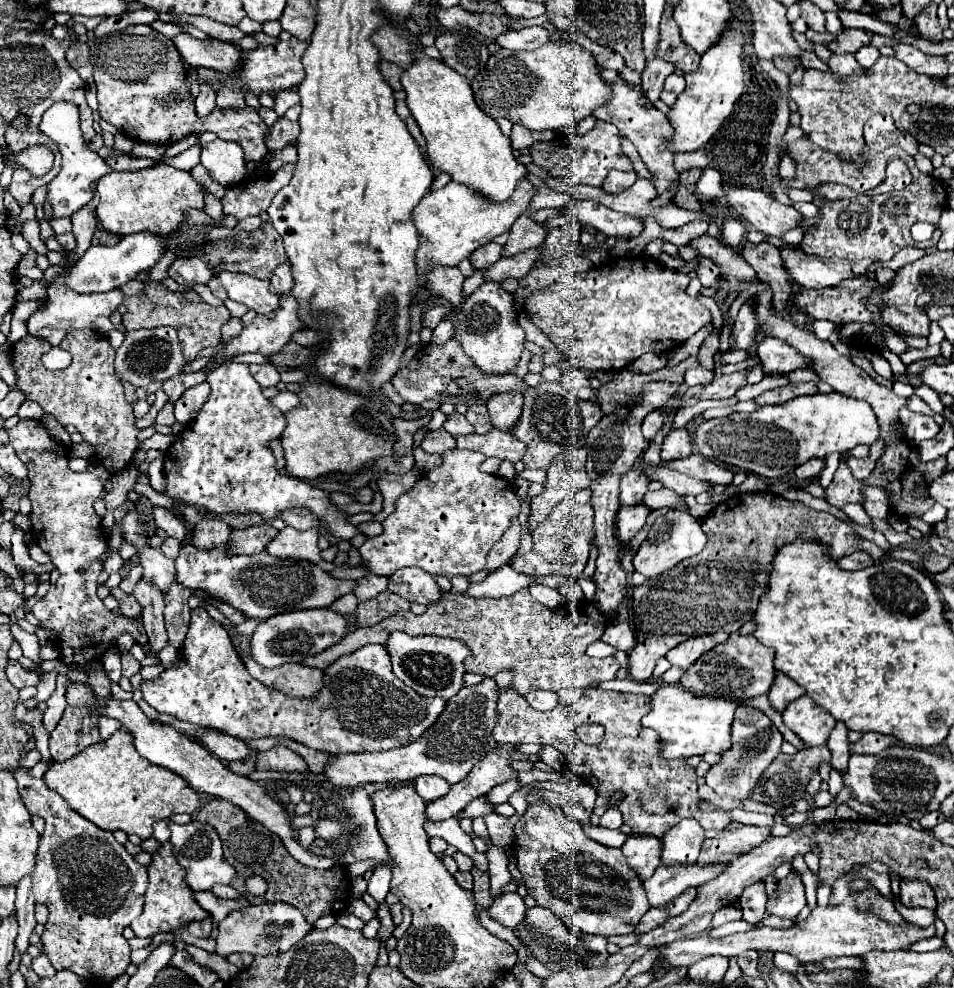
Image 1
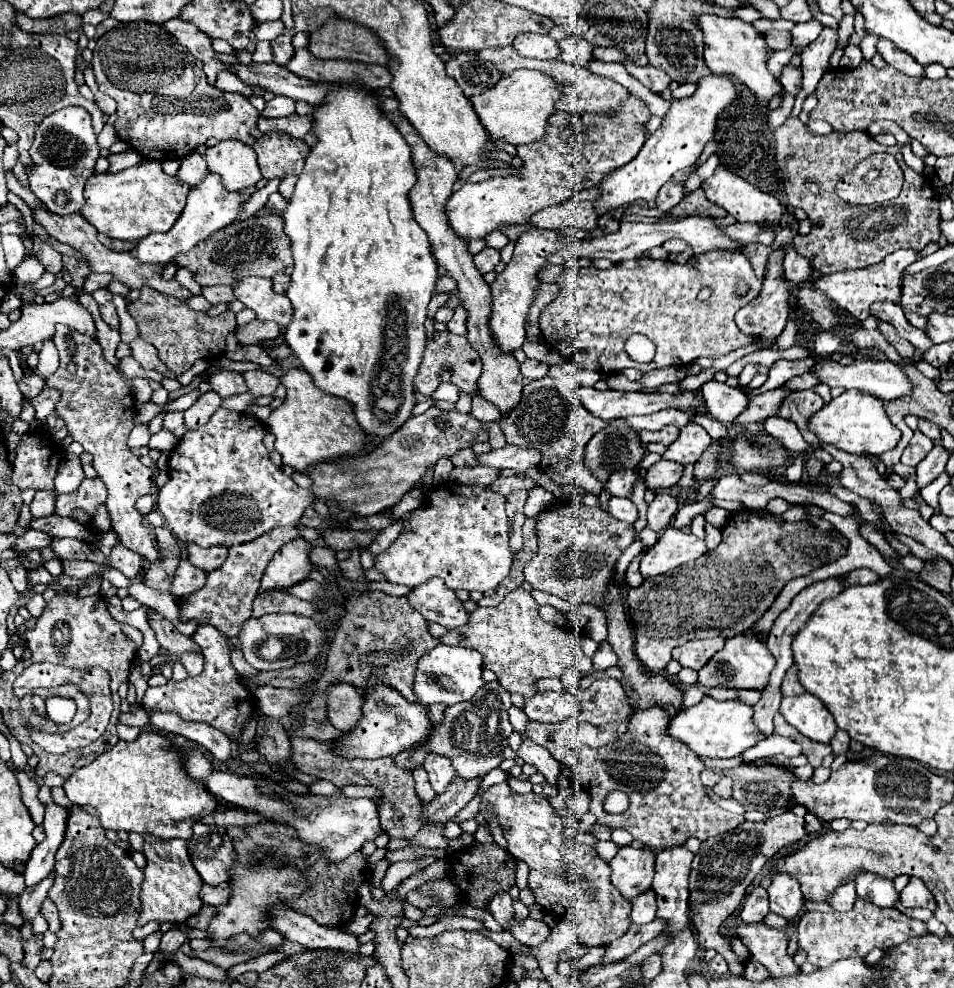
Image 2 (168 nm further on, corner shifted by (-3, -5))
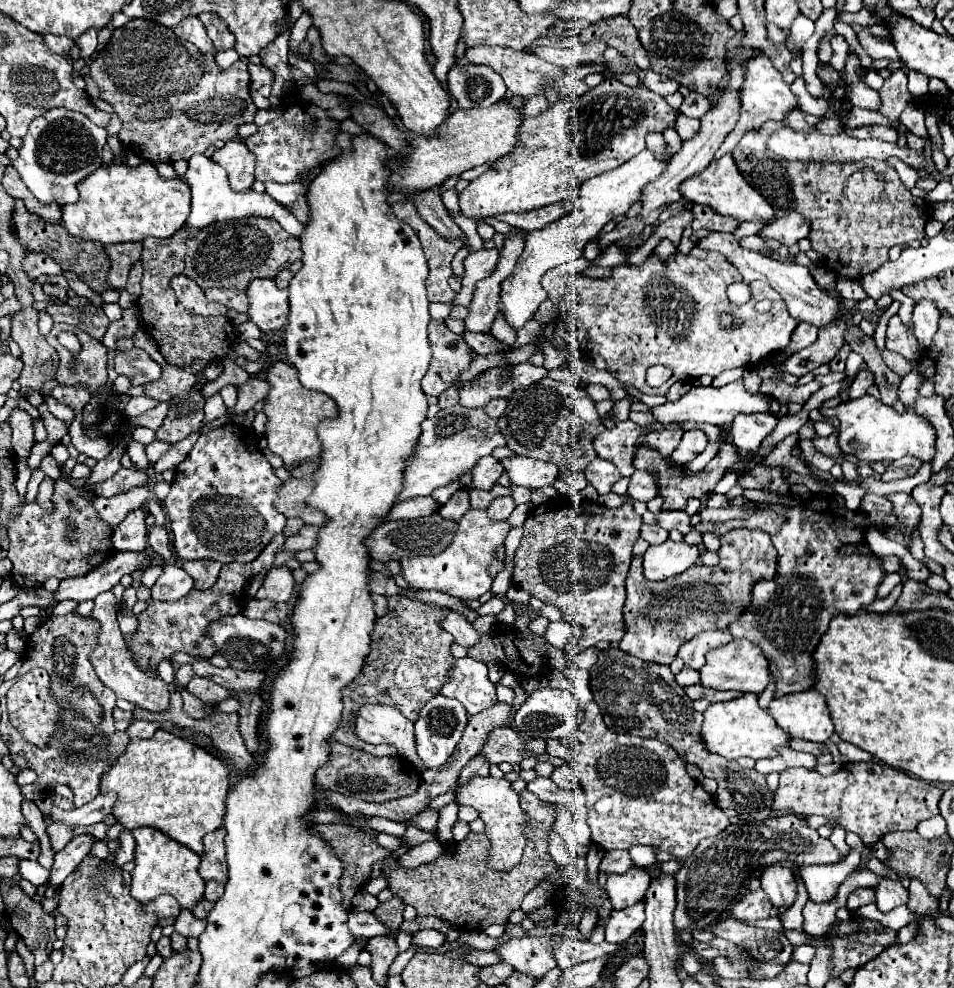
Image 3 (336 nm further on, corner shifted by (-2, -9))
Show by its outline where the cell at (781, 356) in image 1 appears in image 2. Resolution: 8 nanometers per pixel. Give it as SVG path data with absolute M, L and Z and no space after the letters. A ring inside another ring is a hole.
M817 359L817 363L809 369L811 375L815 375L821 383L829 387L845 387L845 389L861 389L865 393L871 393L883 401L891 401L897 397L905 397L913 393L911 379L897 367L893 361L853 361L851 365L841 365L831 359Z

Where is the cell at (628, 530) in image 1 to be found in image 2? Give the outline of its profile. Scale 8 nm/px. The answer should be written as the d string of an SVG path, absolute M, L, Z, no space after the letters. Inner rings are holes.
M657 493L647 511L647 527L653 529L655 533L661 533L665 527L669 527L675 511L677 511L677 499L669 493Z

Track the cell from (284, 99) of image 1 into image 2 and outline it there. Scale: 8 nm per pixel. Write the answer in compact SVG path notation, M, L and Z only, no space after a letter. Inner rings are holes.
M273 97L273 99L265 105L261 117L277 119L277 117L289 117L289 115L293 115L293 113L295 113L295 101L293 101L293 99L289 99L289 97Z

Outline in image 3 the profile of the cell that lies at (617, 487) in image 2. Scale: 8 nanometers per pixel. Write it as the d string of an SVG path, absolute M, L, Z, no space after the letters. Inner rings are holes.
M598 457L584 469L584 475L586 475L588 483L590 483L600 495L610 493L612 485L622 477L622 475L618 473L618 469L614 469L614 465L610 465L610 461L602 461L602 459L598 459Z

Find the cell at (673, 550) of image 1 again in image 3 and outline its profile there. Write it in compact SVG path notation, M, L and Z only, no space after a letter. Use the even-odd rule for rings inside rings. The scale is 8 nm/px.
M664 541L660 545L648 547L644 553L644 577L650 581L668 579L686 571L698 557L698 547L684 541Z

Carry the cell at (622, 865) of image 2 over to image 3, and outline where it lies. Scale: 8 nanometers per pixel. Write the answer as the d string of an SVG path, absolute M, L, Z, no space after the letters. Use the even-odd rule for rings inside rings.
M630 869L626 875L610 875L606 881L608 897L614 909L626 909L644 899L650 885L650 875L646 869Z

